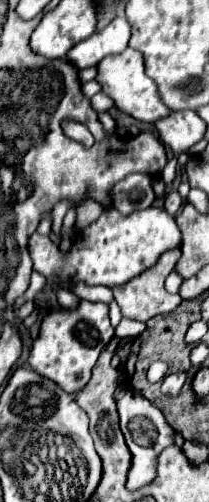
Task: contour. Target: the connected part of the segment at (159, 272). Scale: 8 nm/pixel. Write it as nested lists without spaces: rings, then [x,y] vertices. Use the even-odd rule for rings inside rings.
[[[173,247],[173,249],[165,251],[165,253],[161,253],[161,257],[157,259],[157,263],[155,263],[153,267],[145,269],[143,273],[139,273],[139,275],[133,277],[133,279],[129,279],[129,283],[113,287],[113,297],[115,297],[115,301],[119,303],[121,315],[123,315],[125,319],[149,321],[149,319],[155,317],[155,315],[173,311],[173,309],[181,303],[181,297],[179,297],[179,295],[171,295],[171,293],[165,291],[165,279],[167,279],[167,275],[173,271],[173,265],[177,263],[179,257],[181,257],[181,247]]]

